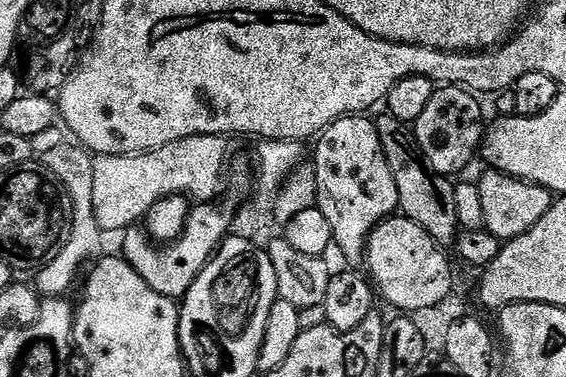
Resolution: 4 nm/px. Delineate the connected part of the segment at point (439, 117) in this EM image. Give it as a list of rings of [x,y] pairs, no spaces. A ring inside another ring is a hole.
[[[453,86],[435,87],[428,106],[424,106],[424,114],[412,125],[412,135],[415,144],[422,152],[422,158],[434,172],[447,178],[454,178],[457,172],[462,172],[474,156],[479,155],[484,123],[482,124],[482,108],[478,105],[479,97],[464,88]]]

